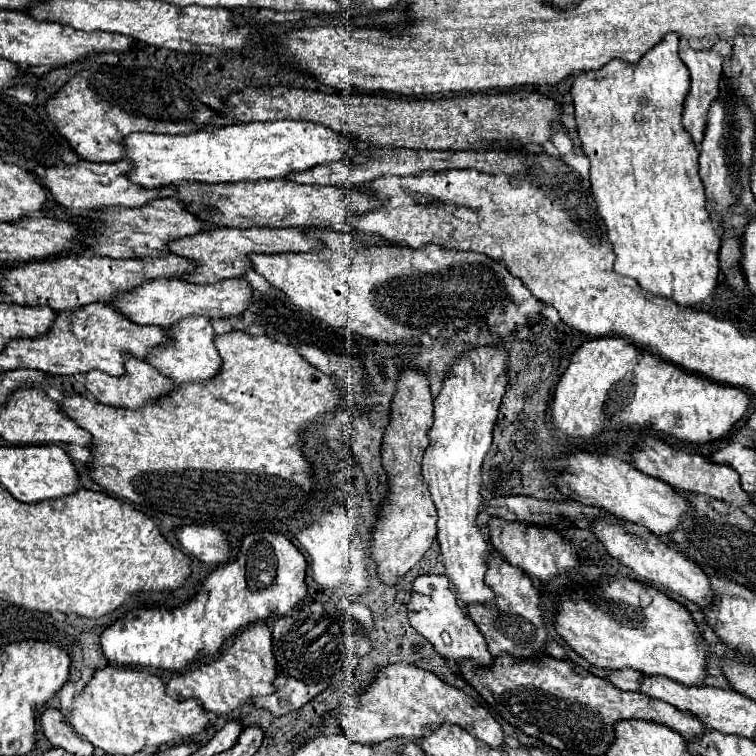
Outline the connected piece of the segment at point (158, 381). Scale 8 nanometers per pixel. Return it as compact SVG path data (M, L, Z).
M132 357L126 361L126 375L114 377L114 375L108 375L104 371L86 373L86 389L100 403L112 405L112 407L122 407L122 409L142 409L148 403L154 403L154 401L162 399L162 395L172 393L174 387L176 387L174 381L170 381L168 377L158 373L158 369L154 369L150 363L138 361L138 359L132 359Z

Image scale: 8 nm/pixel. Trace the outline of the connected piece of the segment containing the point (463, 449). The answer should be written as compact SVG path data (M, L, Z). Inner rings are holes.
M480 347L458 359L452 375L446 377L440 395L434 399L434 425L430 427L430 445L422 459L422 475L438 509L438 541L446 577L454 585L464 613L470 603L494 601L494 591L484 583L490 543L476 517L486 503L482 497L482 463L492 445L492 429L506 381L504 349Z

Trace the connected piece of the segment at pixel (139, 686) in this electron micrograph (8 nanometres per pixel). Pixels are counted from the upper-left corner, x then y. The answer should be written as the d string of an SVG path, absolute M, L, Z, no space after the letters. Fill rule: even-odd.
M112 665L98 669L82 689L82 695L74 697L68 721L82 737L108 755L134 755L146 751L146 747L156 749L160 745L188 743L210 727L204 709L194 699L174 701L168 697L160 677L148 671Z

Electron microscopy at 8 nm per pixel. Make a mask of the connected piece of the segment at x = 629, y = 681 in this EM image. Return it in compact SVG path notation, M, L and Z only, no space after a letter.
M622 669L622 671L610 671L608 681L616 685L622 691L640 691L642 685L642 673L634 669Z

